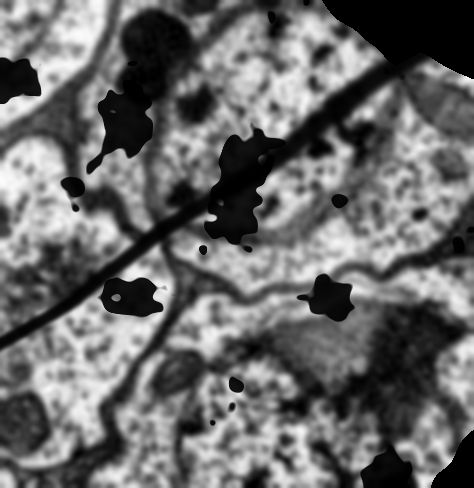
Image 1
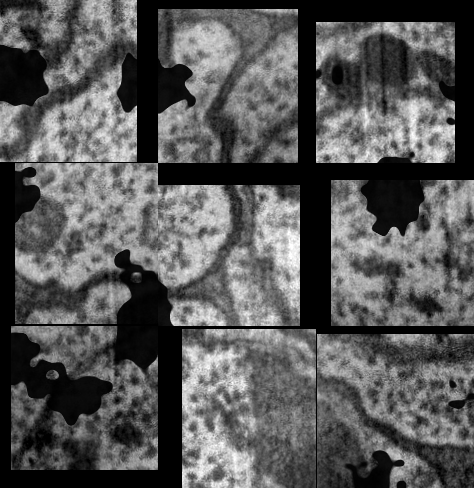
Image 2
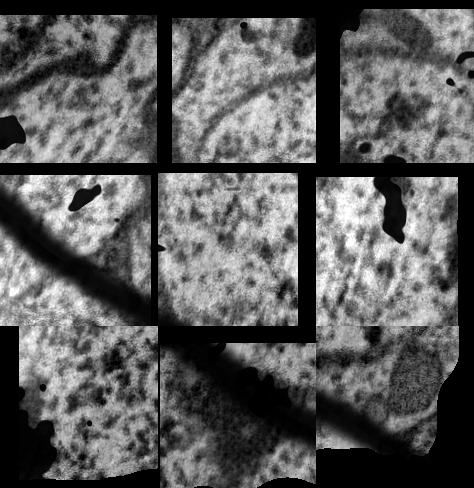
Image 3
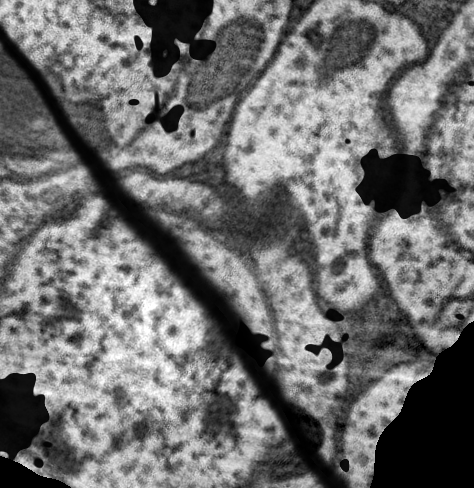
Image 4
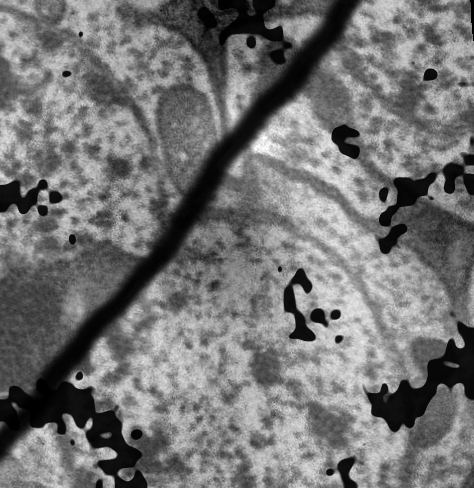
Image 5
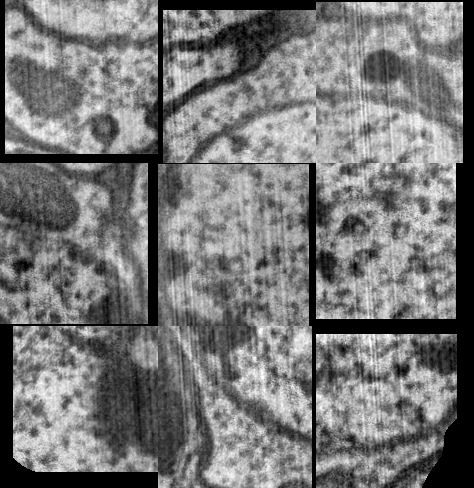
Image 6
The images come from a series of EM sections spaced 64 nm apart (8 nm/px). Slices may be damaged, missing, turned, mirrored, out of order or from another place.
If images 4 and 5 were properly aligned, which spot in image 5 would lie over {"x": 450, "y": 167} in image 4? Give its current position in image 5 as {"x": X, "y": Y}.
{"x": 392, "y": 63}

